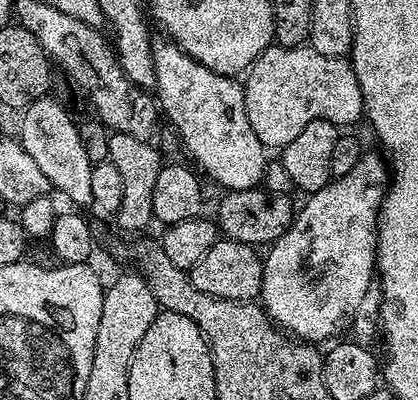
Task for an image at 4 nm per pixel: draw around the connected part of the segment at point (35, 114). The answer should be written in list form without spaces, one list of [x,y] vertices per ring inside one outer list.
[[[53,97],[38,99],[32,106],[25,108],[21,115],[21,145],[28,157],[36,161],[40,173],[48,177],[51,188],[67,195],[74,203],[89,205],[92,201],[92,162],[82,144],[79,124],[74,123],[73,117]]]

